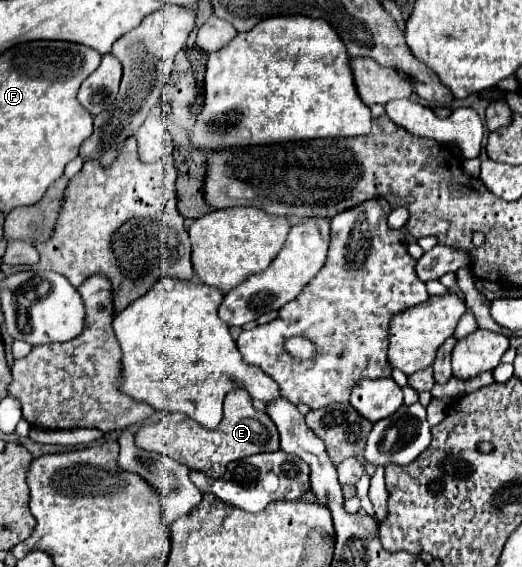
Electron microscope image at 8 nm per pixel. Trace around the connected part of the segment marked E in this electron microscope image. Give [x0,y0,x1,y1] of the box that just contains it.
[136,390,280,478]

